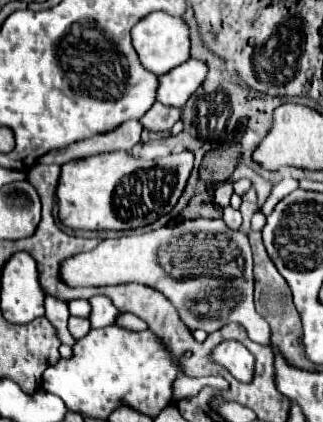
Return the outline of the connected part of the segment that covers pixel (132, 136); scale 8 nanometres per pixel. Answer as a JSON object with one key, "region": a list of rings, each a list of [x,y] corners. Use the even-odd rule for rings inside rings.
{"region":[[[137,120],[121,124],[117,130],[101,136],[93,136],[81,142],[75,142],[59,152],[47,152],[41,162],[43,164],[65,164],[69,158],[83,158],[83,156],[93,156],[93,154],[105,154],[105,152],[115,152],[115,150],[129,150],[139,142],[139,136],[143,132],[143,126]]]}

